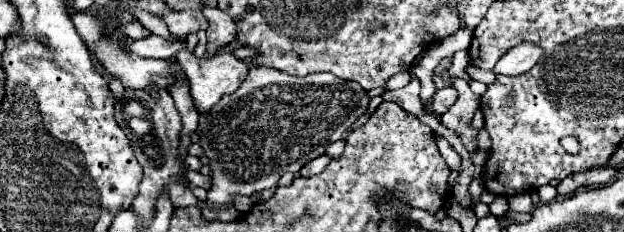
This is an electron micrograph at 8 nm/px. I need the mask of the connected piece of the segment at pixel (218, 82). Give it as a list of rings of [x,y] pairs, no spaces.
[[[186,48],[180,50],[176,54],[176,60],[180,62],[184,74],[190,80],[190,92],[194,98],[194,104],[200,112],[208,112],[216,102],[220,102],[220,98],[224,94],[232,94],[240,88],[240,84],[246,80],[248,76],[248,64],[238,60],[234,54],[216,54],[216,56],[208,56],[208,58],[196,58],[192,52],[188,52]]]

